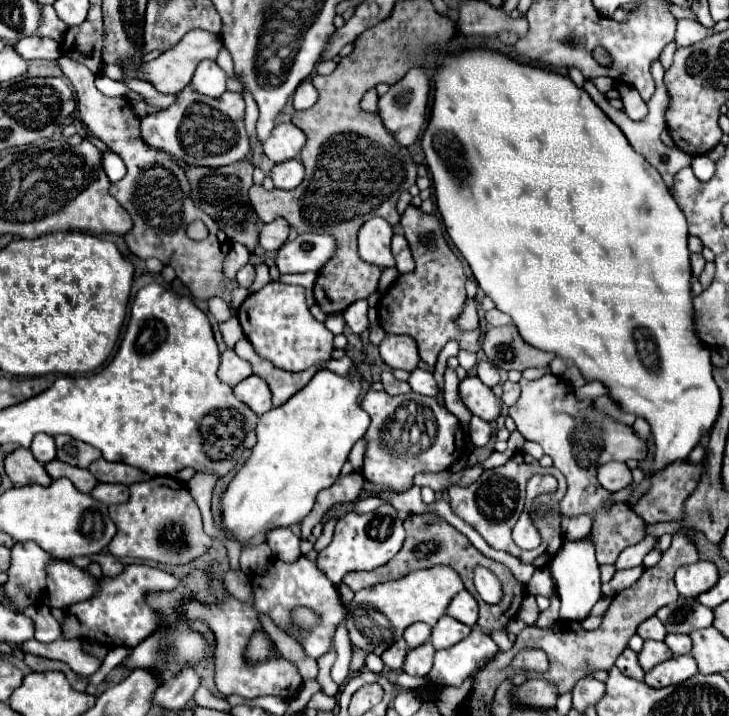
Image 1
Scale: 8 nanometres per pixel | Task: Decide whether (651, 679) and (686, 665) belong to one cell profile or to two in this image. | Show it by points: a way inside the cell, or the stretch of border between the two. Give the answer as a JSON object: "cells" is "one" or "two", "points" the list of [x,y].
{"cells":"one","points":[[668,670]]}

